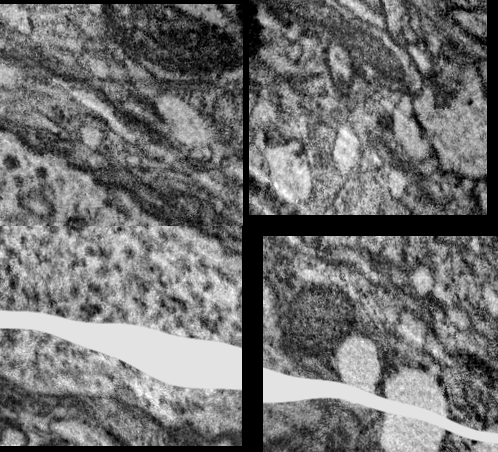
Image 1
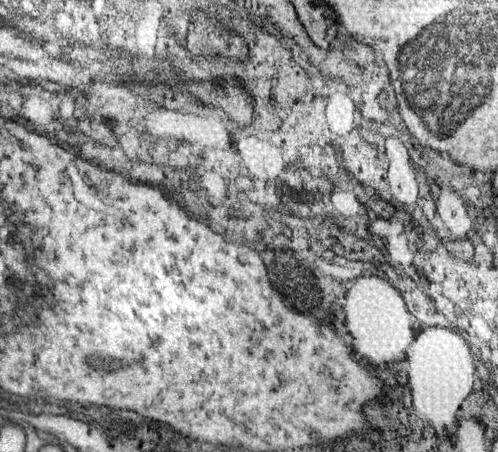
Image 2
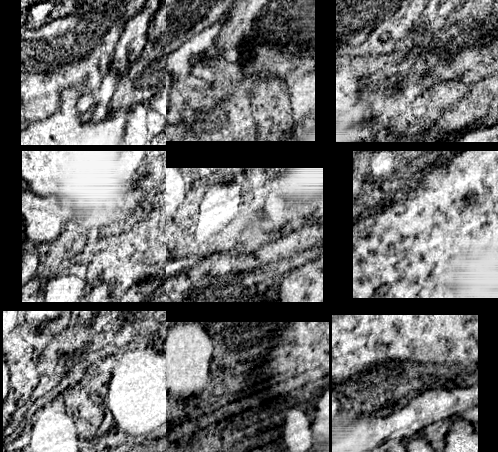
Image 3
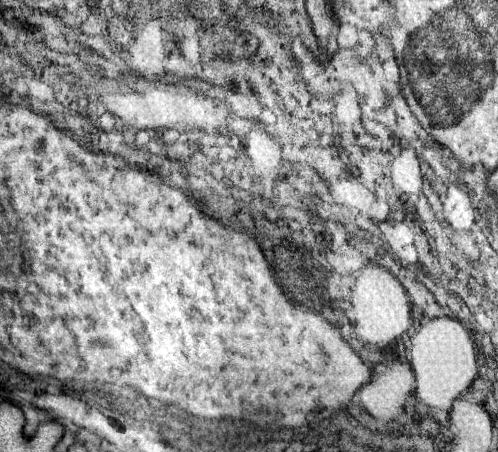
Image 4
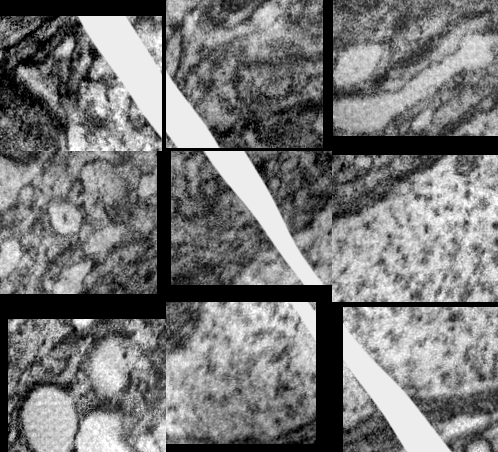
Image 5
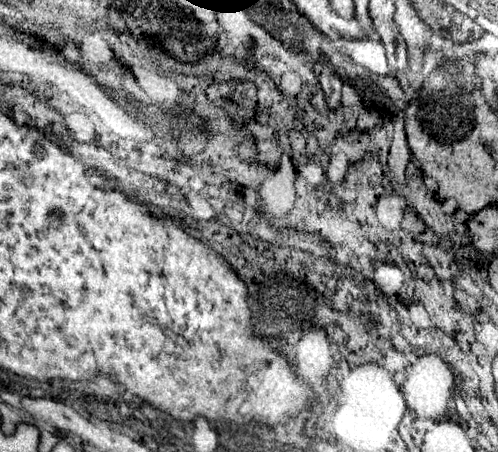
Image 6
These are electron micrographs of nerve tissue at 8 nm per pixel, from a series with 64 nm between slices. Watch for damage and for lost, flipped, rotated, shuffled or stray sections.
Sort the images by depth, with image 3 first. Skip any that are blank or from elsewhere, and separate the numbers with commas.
3, 1, 6, 5, 4, 2

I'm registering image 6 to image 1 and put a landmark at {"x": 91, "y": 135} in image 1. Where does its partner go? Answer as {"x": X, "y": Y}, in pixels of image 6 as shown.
{"x": 80, "y": 126}

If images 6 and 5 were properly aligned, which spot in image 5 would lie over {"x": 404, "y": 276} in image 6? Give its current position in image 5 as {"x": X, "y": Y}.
{"x": 54, "y": 289}

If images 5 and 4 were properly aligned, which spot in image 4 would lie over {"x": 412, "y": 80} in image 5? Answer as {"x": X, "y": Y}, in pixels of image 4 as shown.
{"x": 90, "y": 80}

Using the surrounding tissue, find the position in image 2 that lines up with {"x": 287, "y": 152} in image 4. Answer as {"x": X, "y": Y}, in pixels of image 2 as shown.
{"x": 281, "y": 168}

